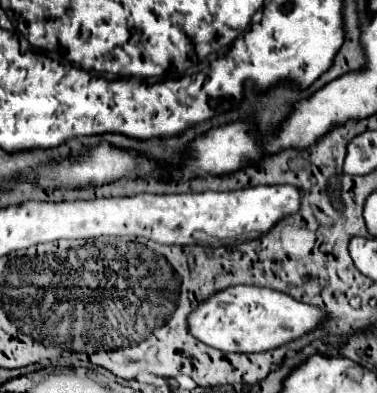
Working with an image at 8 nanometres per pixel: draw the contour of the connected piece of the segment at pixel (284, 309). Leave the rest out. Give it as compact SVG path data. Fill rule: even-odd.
M234 285L198 303L188 315L188 331L198 341L224 353L262 353L304 335L318 327L322 319L322 309L294 301L286 293L268 287Z

